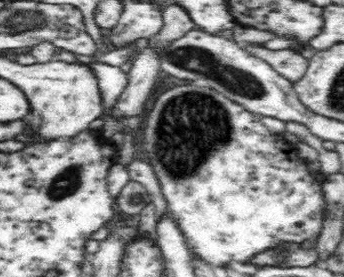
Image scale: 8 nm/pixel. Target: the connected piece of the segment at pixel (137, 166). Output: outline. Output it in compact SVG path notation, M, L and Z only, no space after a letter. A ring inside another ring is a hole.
M135 158L128 165L128 174L130 175L130 180L141 184L146 189L145 198L156 205L157 220L160 220L162 215L167 214L167 207L159 182L151 167L147 161Z

